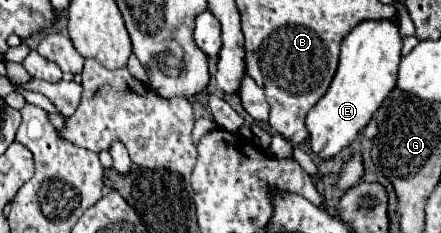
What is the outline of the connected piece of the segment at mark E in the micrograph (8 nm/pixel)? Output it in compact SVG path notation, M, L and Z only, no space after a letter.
M395 18L385 20L363 20L355 26L341 42L341 58L335 78L327 94L307 114L309 142L317 156L331 158L349 146L355 136L367 126L373 114L379 110L383 100L397 84L399 60L401 60L403 38Z

